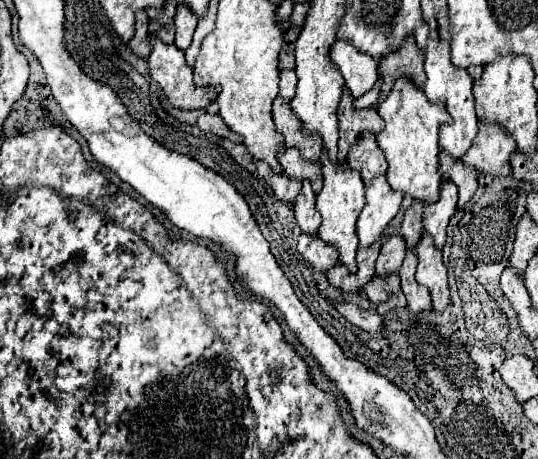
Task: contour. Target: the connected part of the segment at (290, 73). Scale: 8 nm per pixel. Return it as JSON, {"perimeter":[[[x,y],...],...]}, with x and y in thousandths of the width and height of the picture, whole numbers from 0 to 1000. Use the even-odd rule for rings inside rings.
{"perimeter":[[[528,153],[520,161],[520,205],[528,218],[543,218],[550,196],[550,161],[546,153]]]}

